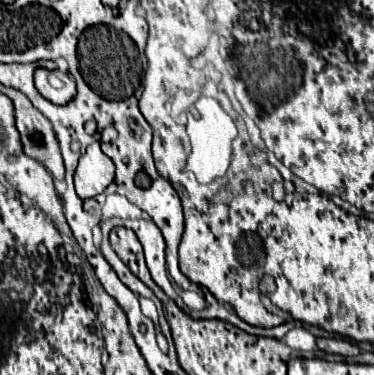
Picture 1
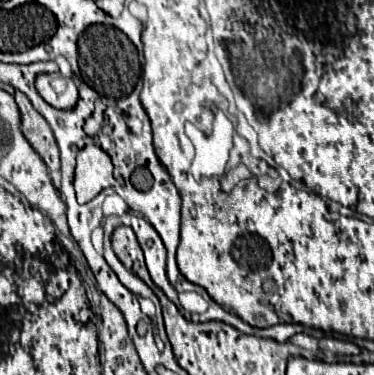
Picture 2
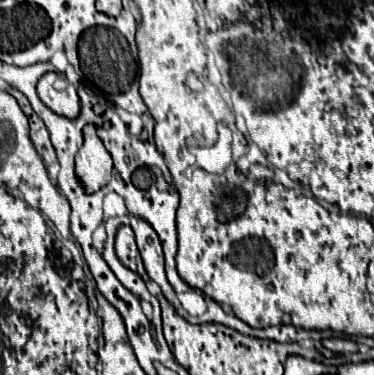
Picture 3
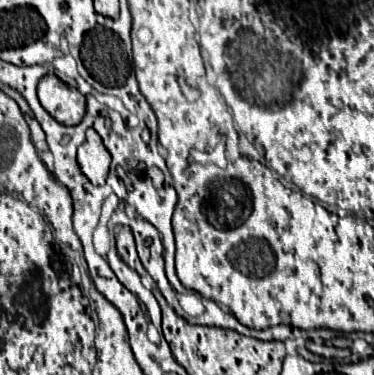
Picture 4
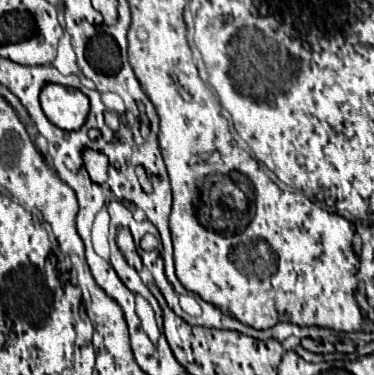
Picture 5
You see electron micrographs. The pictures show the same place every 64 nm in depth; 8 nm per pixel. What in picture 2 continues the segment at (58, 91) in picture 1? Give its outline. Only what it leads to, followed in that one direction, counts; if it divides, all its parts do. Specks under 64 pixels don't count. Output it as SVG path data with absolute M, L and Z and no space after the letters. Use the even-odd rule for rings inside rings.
M60 72L40 74L36 78L36 90L50 106L60 108L60 110L74 108L78 100L78 88L76 88L74 78L66 78Z

